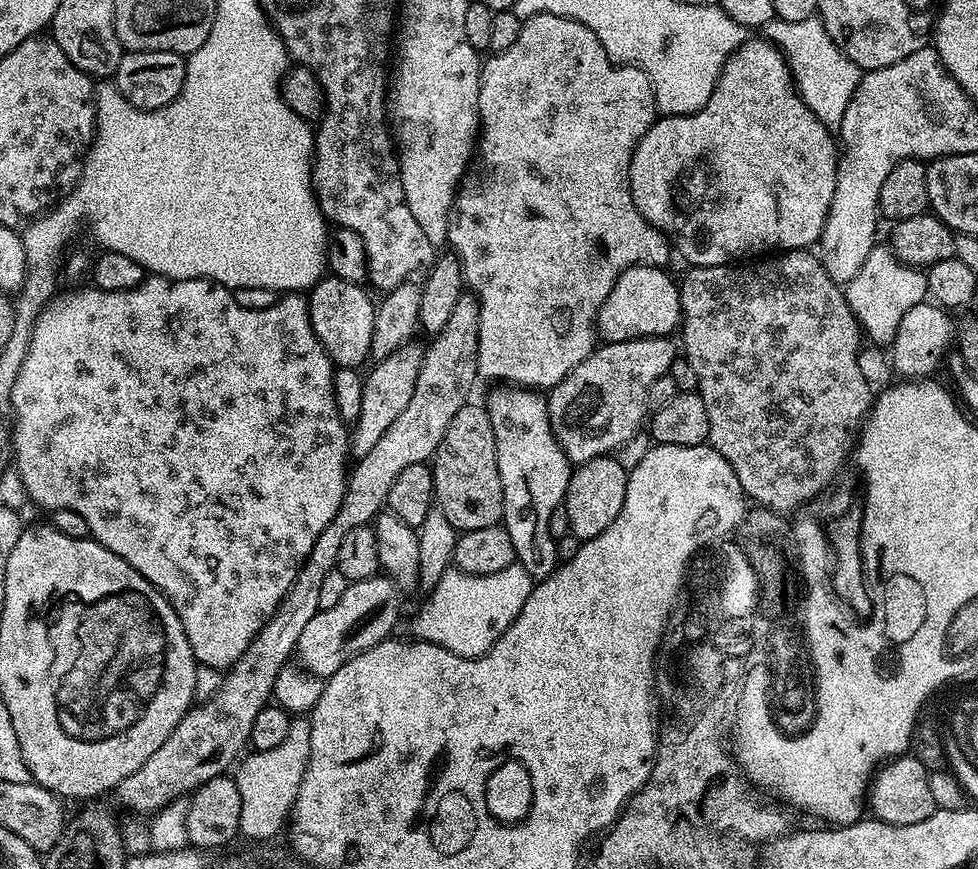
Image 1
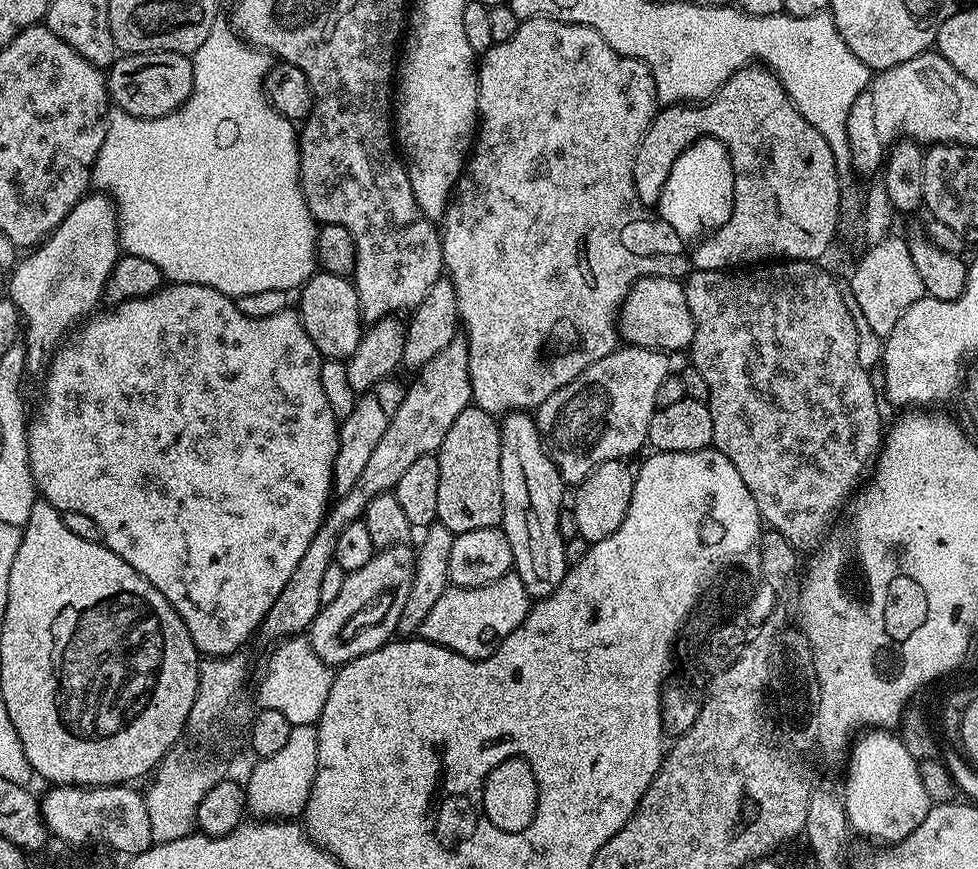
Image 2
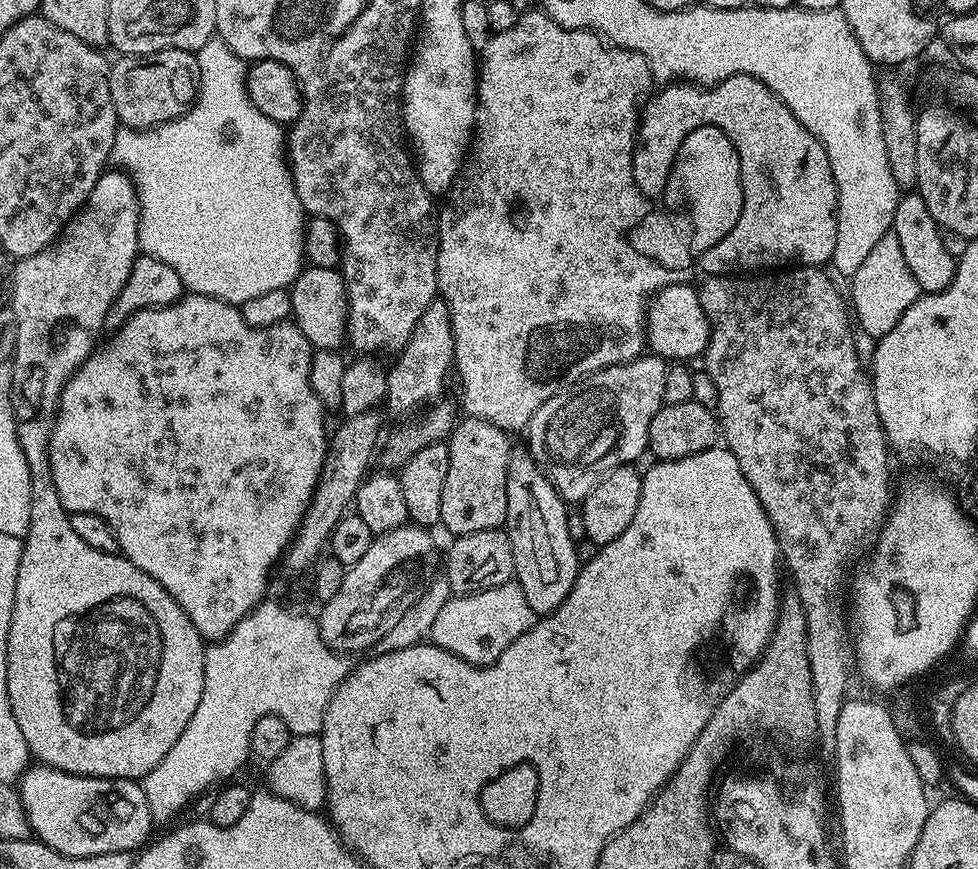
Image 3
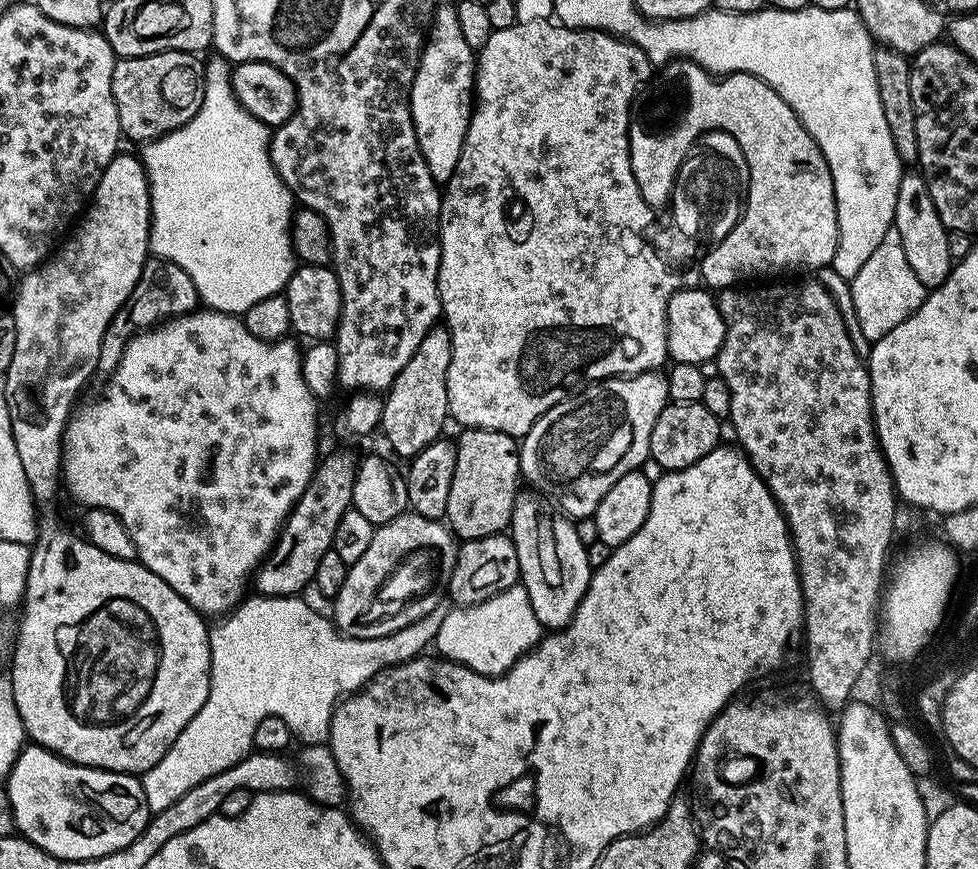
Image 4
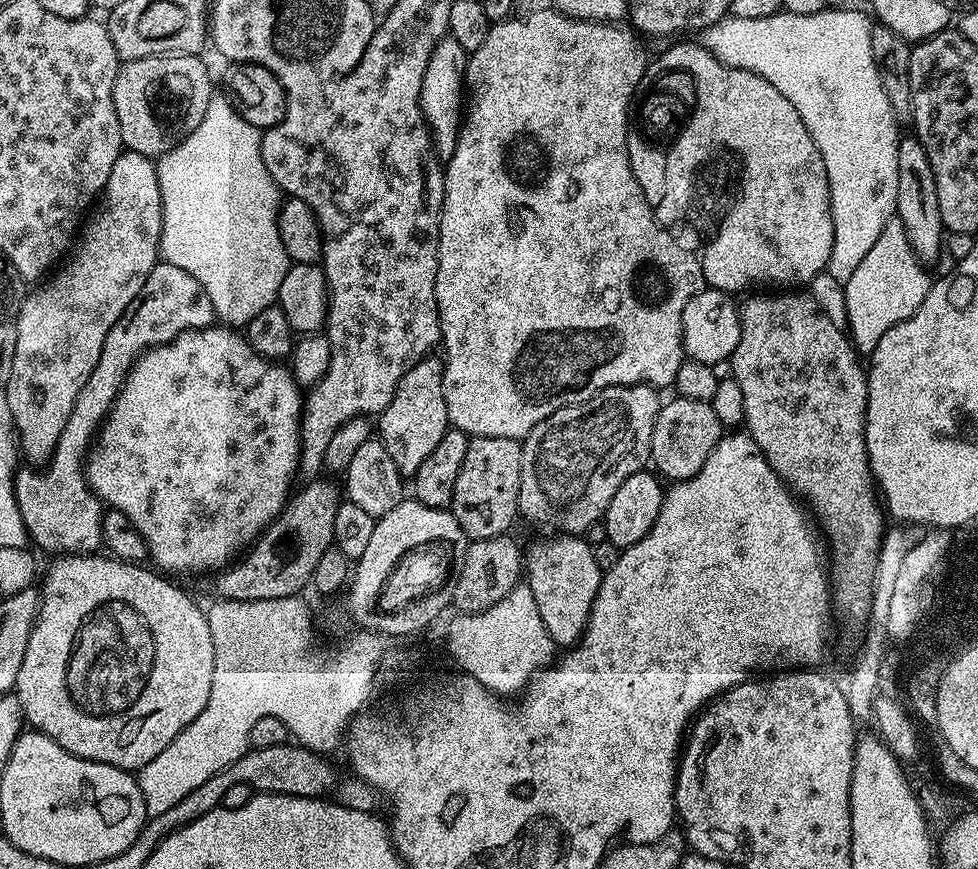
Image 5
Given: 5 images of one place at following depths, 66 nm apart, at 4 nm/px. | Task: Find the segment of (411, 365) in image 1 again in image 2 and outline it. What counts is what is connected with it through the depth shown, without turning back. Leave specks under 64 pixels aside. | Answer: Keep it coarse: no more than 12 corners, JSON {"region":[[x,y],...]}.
{"region":[[389,378],[359,393],[339,421],[332,486],[358,482],[386,434],[405,385]]}

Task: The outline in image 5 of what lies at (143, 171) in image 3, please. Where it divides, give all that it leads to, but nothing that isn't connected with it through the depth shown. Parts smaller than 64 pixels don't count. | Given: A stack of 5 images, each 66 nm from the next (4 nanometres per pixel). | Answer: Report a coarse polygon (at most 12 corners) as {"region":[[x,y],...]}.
{"region":[[216,94],[156,165],[160,256],[243,329],[290,267],[261,129]]}

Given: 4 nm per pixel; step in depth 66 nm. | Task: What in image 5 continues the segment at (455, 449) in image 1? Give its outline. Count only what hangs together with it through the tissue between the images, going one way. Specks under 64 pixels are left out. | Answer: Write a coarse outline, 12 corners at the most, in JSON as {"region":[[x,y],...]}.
{"region":[[473,436],[453,518],[469,541],[520,510],[521,441]]}

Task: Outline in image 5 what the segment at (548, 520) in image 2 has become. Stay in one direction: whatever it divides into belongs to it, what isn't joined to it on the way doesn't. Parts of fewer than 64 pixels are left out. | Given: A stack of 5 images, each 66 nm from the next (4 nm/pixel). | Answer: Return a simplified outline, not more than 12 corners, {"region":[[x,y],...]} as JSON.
{"region":[[576,534],[526,548],[526,582],[557,646],[580,640],[602,571]]}

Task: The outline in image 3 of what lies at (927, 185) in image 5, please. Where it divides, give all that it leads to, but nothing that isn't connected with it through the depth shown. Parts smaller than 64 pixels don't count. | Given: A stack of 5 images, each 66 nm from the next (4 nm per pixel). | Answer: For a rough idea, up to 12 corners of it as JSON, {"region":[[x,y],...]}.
{"region":[[919,192],[901,195],[891,232],[921,293],[946,291],[957,257]]}

